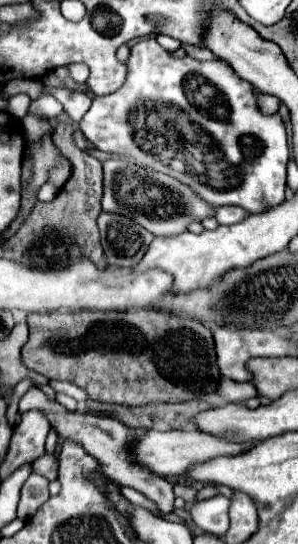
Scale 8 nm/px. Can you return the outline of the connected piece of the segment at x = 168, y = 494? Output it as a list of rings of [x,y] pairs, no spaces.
[[[31,387],[19,399],[19,413],[31,411],[31,409],[43,411],[51,423],[51,429],[55,429],[55,433],[61,439],[69,439],[73,443],[79,443],[89,455],[93,455],[99,461],[103,475],[107,475],[109,479],[113,479],[121,487],[137,489],[141,495],[145,495],[149,501],[155,503],[155,507],[159,509],[159,515],[173,513],[173,509],[175,509],[173,507],[173,499],[175,499],[173,485],[163,477],[157,477],[153,473],[145,473],[145,469],[137,469],[137,465],[133,465],[133,461],[129,461],[129,457],[125,457],[125,441],[129,441],[129,437],[133,437],[135,429],[129,429],[129,427],[121,425],[121,421],[111,419],[111,417],[99,417],[99,415],[79,413],[79,411],[69,413],[63,405],[59,405],[57,401],[51,401],[39,387]]]

